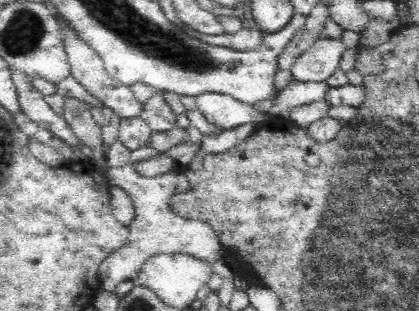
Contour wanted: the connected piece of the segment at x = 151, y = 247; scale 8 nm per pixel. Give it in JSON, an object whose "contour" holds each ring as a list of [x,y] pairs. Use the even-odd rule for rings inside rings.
{"contour":[[[131,162],[119,168],[104,166],[103,174],[111,187],[123,189],[132,200],[135,218],[128,226],[129,242],[121,248],[115,249],[109,258],[106,258],[99,267],[98,277],[101,288],[113,293],[116,286],[122,282],[131,281],[141,270],[143,262],[161,252],[183,253],[209,263],[223,257],[223,247],[219,237],[211,226],[207,224],[190,223],[189,220],[175,214],[169,209],[169,198],[179,192],[189,190],[190,183],[184,173],[165,173],[159,176],[147,177],[135,170]]]}

